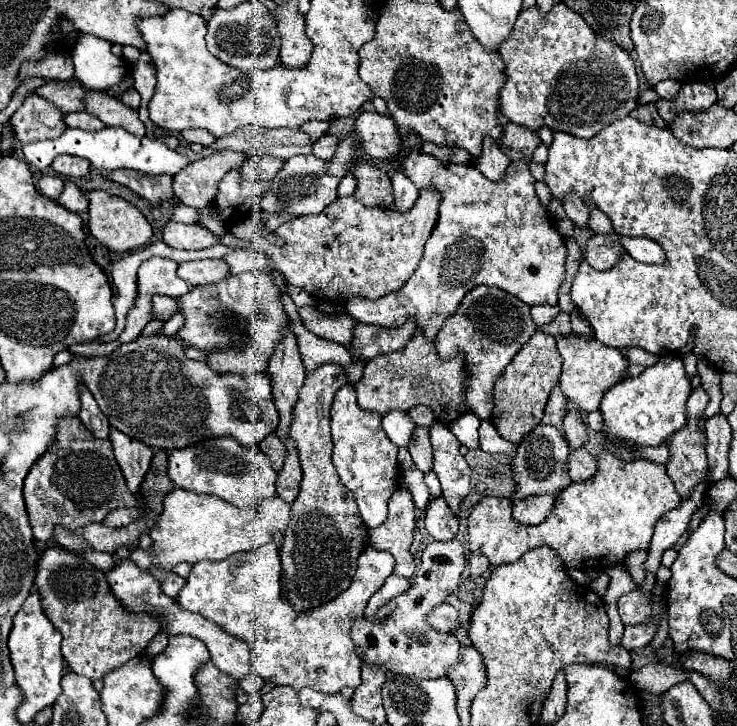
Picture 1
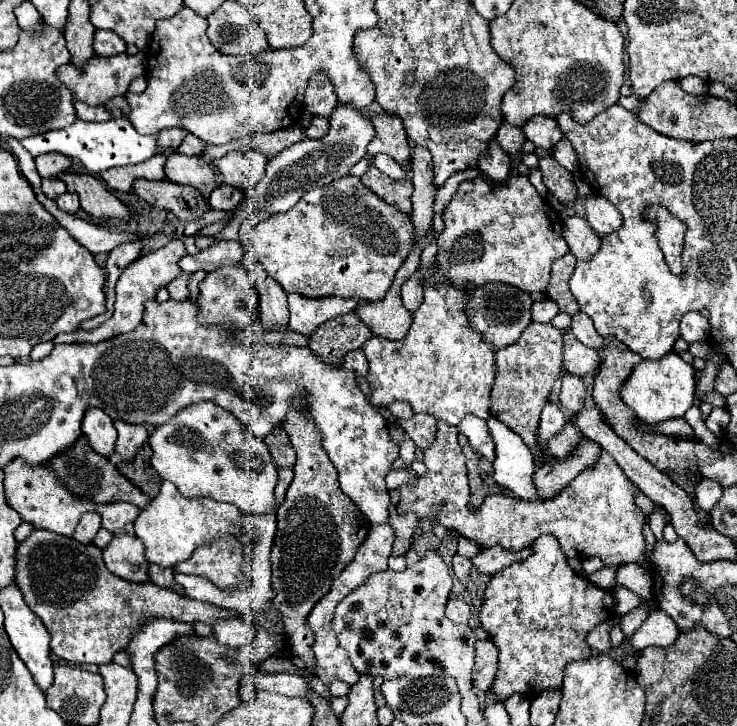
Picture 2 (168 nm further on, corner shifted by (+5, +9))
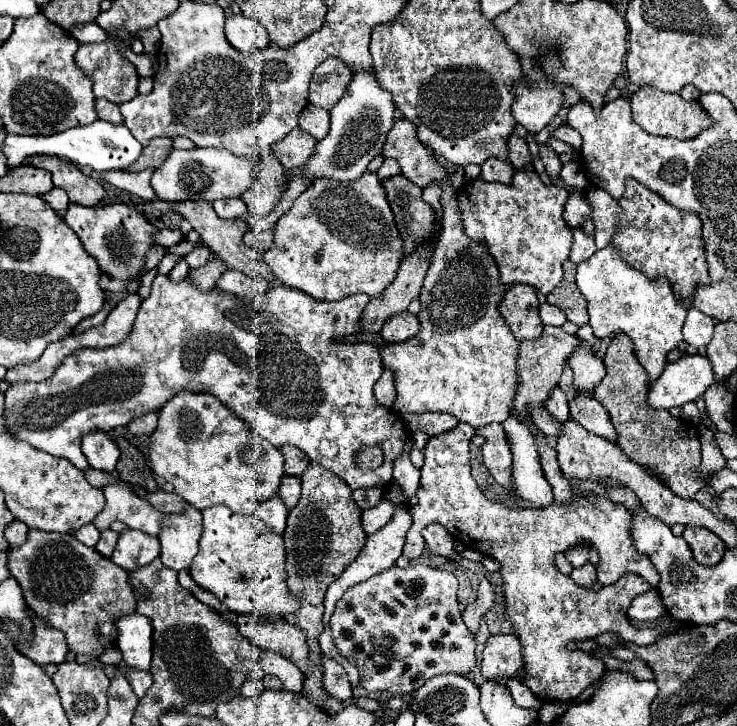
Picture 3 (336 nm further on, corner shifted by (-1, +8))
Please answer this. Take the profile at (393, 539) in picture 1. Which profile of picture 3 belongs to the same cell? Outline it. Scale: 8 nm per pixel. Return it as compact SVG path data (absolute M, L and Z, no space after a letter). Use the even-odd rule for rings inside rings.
M459 423L453 431L435 435L427 441L423 449L425 463L421 467L417 505L409 509L413 515L413 525L407 533L403 555L409 560L416 560L425 547L425 540L421 536L423 527L429 523L439 523L465 547L473 547L483 555L497 559L501 563L501 577L505 577L505 615L513 623L515 635L523 645L527 673L523 683L541 701L571 701L603 675L605 665L601 659L588 652L567 651L569 641L585 641L597 637L599 633L611 631L627 643L651 645L663 635L661 631L647 627L637 629L627 619L631 601L651 587L657 587L659 573L653 563L645 559L645 555L637 555L635 551L629 529L629 509L609 499L591 493L577 493L573 503L553 503L545 509L510 508L503 503L488 500L471 477L469 441L473 435L475 427ZM579 543L589 543L599 551L597 581L607 587L599 591L579 587L569 575L563 575L557 569L555 555Z

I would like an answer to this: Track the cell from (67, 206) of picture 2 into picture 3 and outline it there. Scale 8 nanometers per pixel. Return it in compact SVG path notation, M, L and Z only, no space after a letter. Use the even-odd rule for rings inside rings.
M71 203L69 209L67 209L67 213L65 213L65 221L79 235L79 239L85 245L85 249L97 259L101 273L113 275L113 279L127 279L127 281L141 283L139 273L145 267L145 255L147 255L147 251L155 245L157 227L153 227L151 223L147 223L145 217L137 209L127 207L123 203L109 203L105 207L83 207L83 205L73 205Z

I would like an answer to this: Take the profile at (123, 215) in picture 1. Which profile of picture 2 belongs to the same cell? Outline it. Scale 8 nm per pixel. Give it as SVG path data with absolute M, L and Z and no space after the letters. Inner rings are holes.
M61 172L59 178L67 184L67 190L77 192L81 200L81 210L85 210L95 220L131 220L131 210L125 206L103 180L91 174Z

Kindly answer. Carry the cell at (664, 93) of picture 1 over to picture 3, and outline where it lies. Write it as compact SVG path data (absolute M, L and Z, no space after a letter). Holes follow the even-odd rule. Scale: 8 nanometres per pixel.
M641 87L637 93L633 93L631 109L633 109L635 123L651 135L693 139L711 125L711 119L705 115L705 111L701 109L701 105L697 101L685 101L685 99L681 99L679 93L663 93L653 87Z

